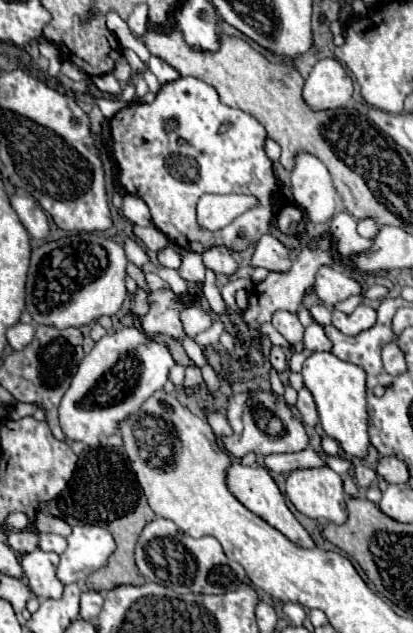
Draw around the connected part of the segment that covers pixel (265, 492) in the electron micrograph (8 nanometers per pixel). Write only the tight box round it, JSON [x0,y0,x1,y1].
[227,462,315,548]

